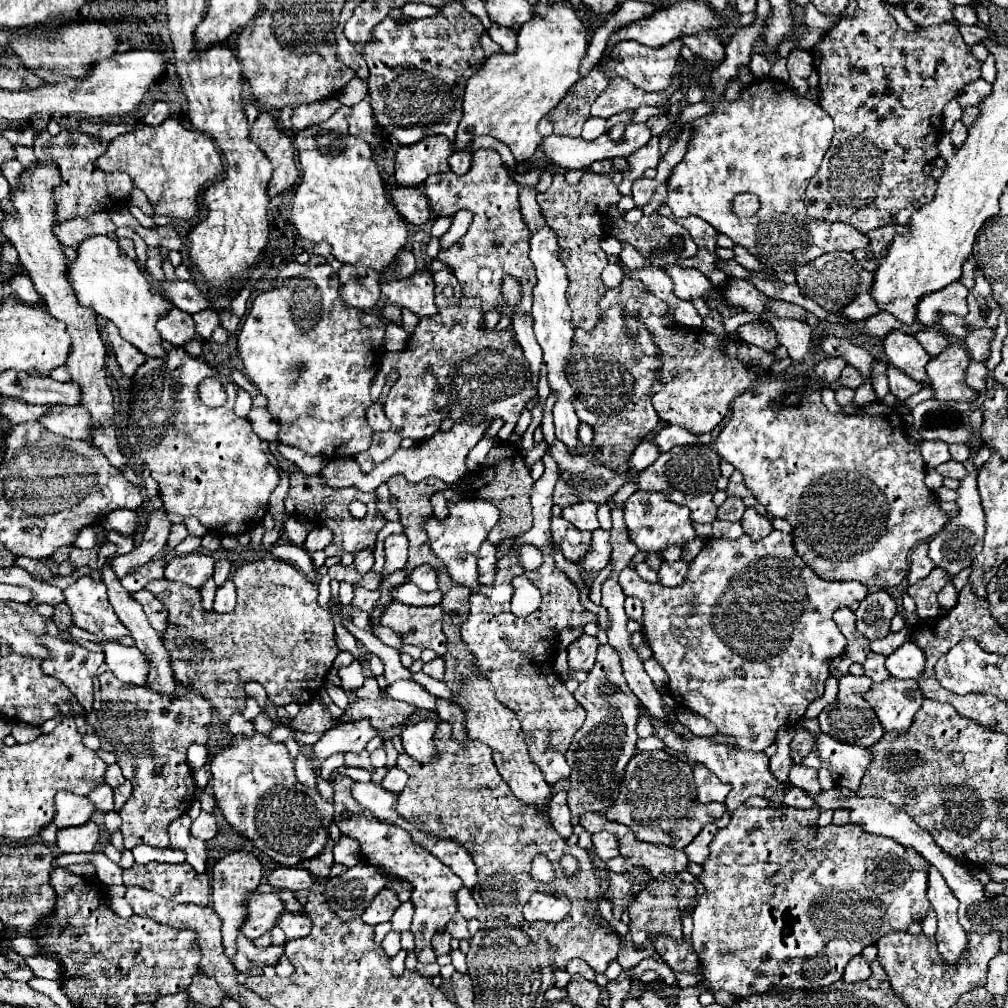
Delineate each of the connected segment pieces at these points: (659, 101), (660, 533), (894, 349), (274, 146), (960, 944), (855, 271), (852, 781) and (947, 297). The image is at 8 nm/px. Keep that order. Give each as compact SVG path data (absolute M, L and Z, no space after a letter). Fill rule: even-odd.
M673 75L673 81L667 89L657 91L657 93L647 93L647 91L637 89L633 83L623 83L621 77L613 79L609 83L609 87L591 105L591 115L609 119L611 115L627 111L627 109L637 109L643 105L663 105L667 101L667 97L675 89L679 89L679 85L681 85L681 77Z
M635 491L623 507L625 513L625 523L627 523L627 533L629 539L641 549L647 551L645 563L653 569L659 571L663 565L663 557L661 551L665 551L669 545L685 545L693 539L697 539L697 533L693 529L691 517L689 517L689 509L687 507L679 507L669 503L663 495L659 493L649 493L649 491Z
M891 331L883 339L883 349L887 355L887 361L907 373L911 379L929 383L929 377L925 373L925 365L929 363L927 351L917 343L913 335L901 333L901 331Z
M261 113L251 127L251 141L269 157L273 165L273 177L269 181L269 197L287 191L297 181L295 149L291 139L277 127L271 113Z
M929 865L929 889L927 899L937 915L937 949L945 963L953 965L967 951L967 933L957 923L957 897L945 883L943 875Z
M841 251L821 255L819 259L803 267L797 267L795 275L797 275L797 285L801 287L801 293L807 299L813 299L827 313L841 313L841 307L849 305L861 291L871 291L873 287L873 273L865 271L851 253L841 253Z
M821 733L817 735L817 747L801 761L801 765L811 767L815 771L825 767L833 775L837 785L857 791L859 781L867 771L871 759L873 759L873 753L869 747L845 745Z
M951 283L941 291L933 291L929 295L923 295L917 303L917 321L923 325L935 325L941 315L951 313L957 317L967 315L967 307L963 305L963 299L967 297L967 289L961 283Z

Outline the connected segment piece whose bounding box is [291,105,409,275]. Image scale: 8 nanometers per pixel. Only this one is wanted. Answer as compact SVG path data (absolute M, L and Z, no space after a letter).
M343 105L333 117L327 121L307 127L295 133L295 145L299 149L299 163L303 179L295 191L295 201L291 209L291 223L299 231L299 235L313 243L329 243L331 253L337 261L357 267L359 275L365 275L369 269L383 271L405 245L409 231L405 227L405 219L395 209L393 201L385 193L385 183L379 175L379 169L371 161L371 147L355 135L349 135L349 117L351 107Z

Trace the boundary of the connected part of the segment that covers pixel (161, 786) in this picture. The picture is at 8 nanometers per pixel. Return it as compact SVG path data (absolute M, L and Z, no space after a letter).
M111 671L99 675L99 683L101 709L97 711L95 731L101 739L101 749L117 757L117 765L125 779L133 783L133 795L119 811L125 847L131 849L137 843L167 847L167 825L183 815L195 799L195 781L187 765L187 747L195 741L207 743L213 707L205 697L197 695L197 691L181 689L179 695L159 695L145 687L125 685Z

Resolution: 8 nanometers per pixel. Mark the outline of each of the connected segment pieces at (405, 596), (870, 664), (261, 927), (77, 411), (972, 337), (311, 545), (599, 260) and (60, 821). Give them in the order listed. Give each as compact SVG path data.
M405 581L403 585L393 587L391 591L391 599L397 603L405 603L405 605L415 605L415 607L425 607L425 605L439 605L441 601L441 591L433 591L433 593L425 593L419 587L415 587L411 581Z
M869 653L869 655L867 655L867 661L863 663L863 671L865 671L865 675L869 675L875 683L891 677L889 671L885 671L885 657L883 657L883 655L877 655L877 653Z
M253 891L249 897L245 897L247 915L241 925L241 933L247 939L257 939L263 933L267 933L275 925L275 917L285 911L283 901L277 897L277 893L259 893Z
M57 405L57 407L47 407L47 413L37 419L45 429L49 429L51 433L69 437L69 439L89 439L91 435L91 417L87 413L87 409L83 407L65 407L65 405Z
M973 329L963 339L973 361L989 359L989 341L993 339L993 329Z
M315 527L315 529L309 531L303 547L305 547L309 553L313 553L313 551L319 551L319 549L325 549L325 547L331 543L331 539L333 539L333 535L331 535L329 529L325 529L325 527Z
M555 173L551 187L545 193L537 195L543 215L547 217L551 229L555 229L559 259L567 269L567 279L569 279L567 303L569 309L573 311L571 315L573 329L591 331L599 321L595 301L601 297L601 293L605 293L601 271L607 267L607 255L601 249L601 241L609 235L605 213L609 213L611 205L617 205L619 199L621 193L617 185L611 181L611 175L597 175L597 173L585 173L581 183L575 187L567 185L561 173Z
M59 791L55 795L53 823L57 825L57 829L75 827L75 825L87 823L91 819L93 811L95 811L95 807L87 797L79 797L79 795L73 795L73 793Z

